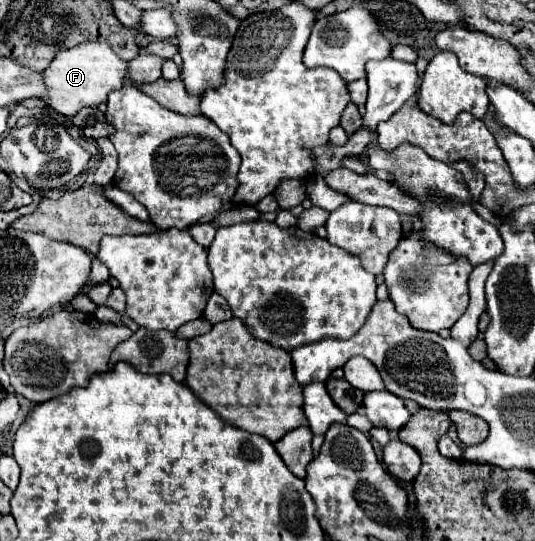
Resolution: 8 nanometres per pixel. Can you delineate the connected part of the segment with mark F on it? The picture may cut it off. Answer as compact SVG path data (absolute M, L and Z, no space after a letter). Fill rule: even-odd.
M108 39L80 43L72 49L60 51L56 59L50 63L50 67L44 69L44 79L48 85L48 99L44 101L58 113L74 117L84 107L98 107L100 103L106 103L108 93L120 89L126 77L128 63L112 51Z

